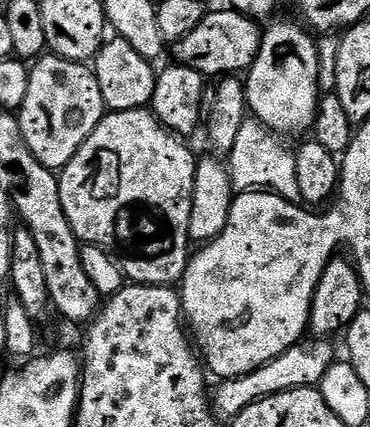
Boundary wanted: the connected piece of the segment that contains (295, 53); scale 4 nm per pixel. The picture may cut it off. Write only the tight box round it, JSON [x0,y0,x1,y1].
[244,22,322,137]

